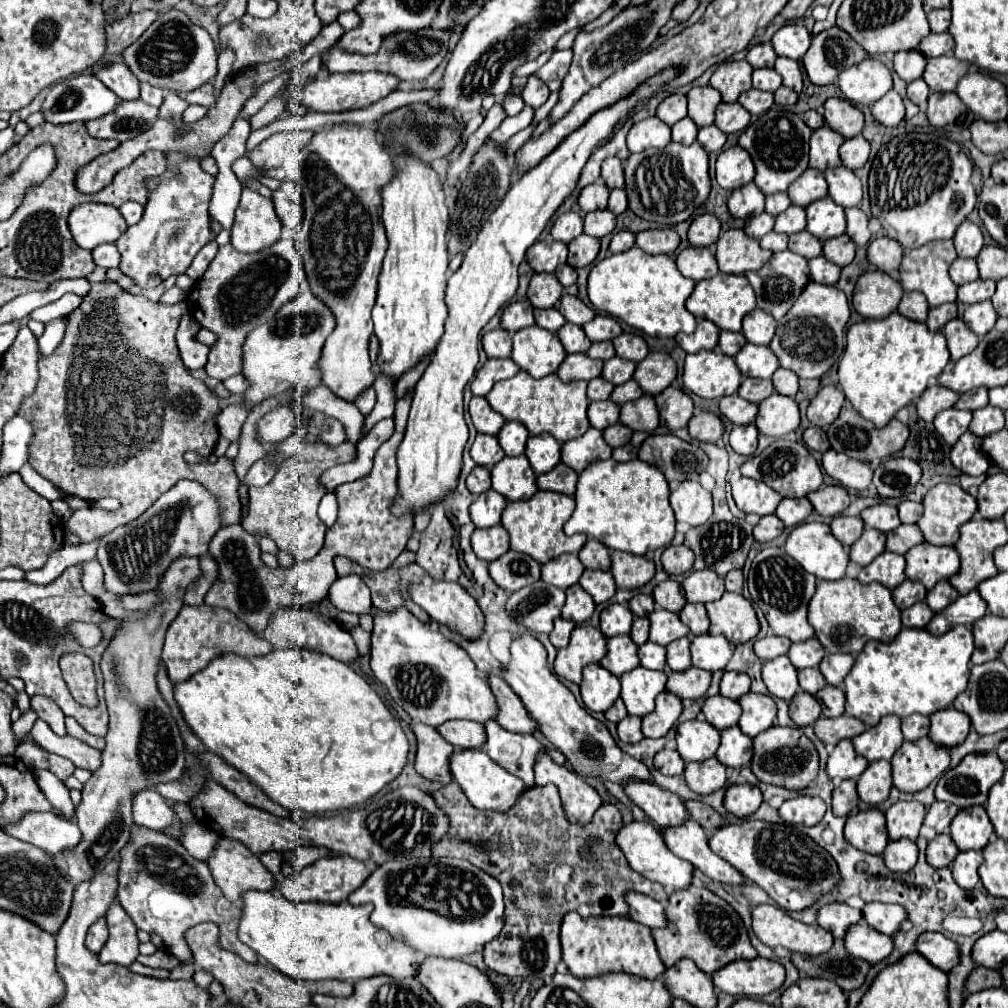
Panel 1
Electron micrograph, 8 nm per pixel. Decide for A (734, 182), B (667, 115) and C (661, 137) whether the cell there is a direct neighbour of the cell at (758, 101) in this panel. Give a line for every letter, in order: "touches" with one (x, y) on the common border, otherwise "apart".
A: apart
B: apart
C: apart

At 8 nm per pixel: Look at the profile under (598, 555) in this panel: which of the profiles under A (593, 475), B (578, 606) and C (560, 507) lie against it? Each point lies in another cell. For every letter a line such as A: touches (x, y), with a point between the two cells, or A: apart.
A: touches (600, 542)
B: apart
C: touches (582, 546)

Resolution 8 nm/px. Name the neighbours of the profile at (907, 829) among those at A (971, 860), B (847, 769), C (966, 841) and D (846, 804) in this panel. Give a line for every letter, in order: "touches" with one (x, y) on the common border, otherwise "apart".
A: apart
B: apart
C: apart
D: apart

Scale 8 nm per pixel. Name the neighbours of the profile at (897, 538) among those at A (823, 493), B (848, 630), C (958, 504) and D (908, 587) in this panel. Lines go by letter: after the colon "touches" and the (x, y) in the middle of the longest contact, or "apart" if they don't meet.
A: apart
B: apart
C: touches (921, 532)
D: apart

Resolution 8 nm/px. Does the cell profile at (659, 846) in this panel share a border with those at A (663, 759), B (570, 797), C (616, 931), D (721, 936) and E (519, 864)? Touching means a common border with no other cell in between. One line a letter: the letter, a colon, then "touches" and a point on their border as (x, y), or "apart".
A: apart
B: apart
C: apart
D: touches (681, 889)
E: touches (633, 868)

